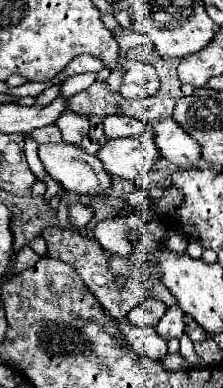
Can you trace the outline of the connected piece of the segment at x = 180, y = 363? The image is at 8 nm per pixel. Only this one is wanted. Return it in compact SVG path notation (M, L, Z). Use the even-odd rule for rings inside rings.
M169 353L163 357L163 367L167 371L185 371L189 365L187 365L187 359L183 359L179 353Z

